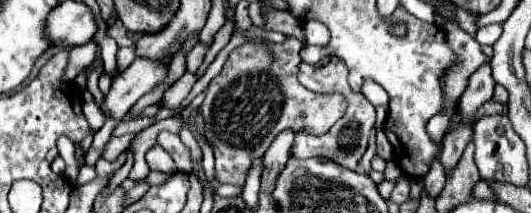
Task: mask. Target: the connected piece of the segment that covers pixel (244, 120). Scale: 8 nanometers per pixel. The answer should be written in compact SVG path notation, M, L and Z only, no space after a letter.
M285 38L285 42L275 44L261 44L261 42L247 42L239 48L235 48L221 74L215 76L205 90L205 100L203 100L203 116L205 116L205 136L215 152L215 176L219 182L243 186L247 172L251 168L251 160L257 156L263 156L265 150L271 146L273 138L285 130L301 130L305 128L311 134L325 134L343 114L345 114L347 104L341 94L315 94L303 88L297 80L297 66L301 62L299 50L303 42L297 38Z

